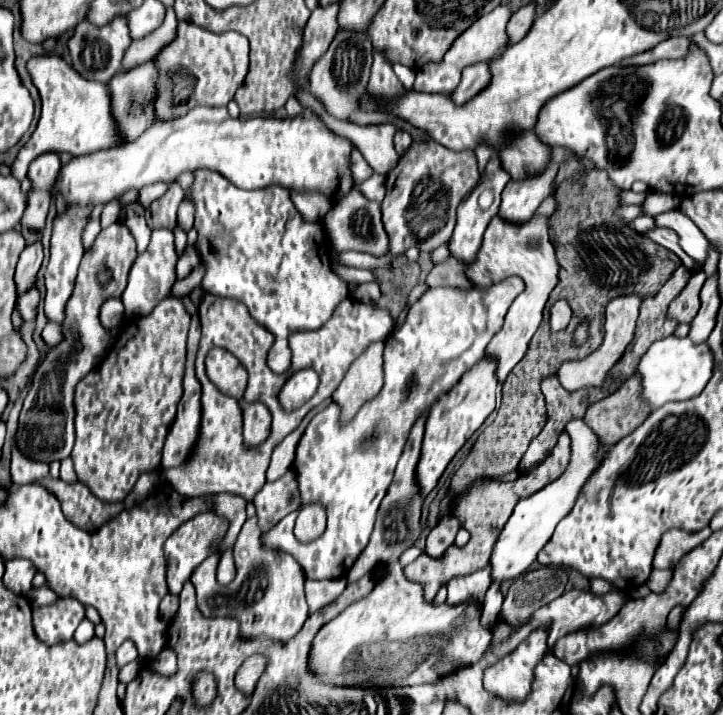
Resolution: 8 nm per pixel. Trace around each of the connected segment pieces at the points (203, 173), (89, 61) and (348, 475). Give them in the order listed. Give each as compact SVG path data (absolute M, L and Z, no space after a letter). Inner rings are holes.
M200 169L194 175L196 179L188 189L188 195L196 205L194 227L198 231L198 251L208 267L202 287L206 293L242 301L248 307L250 315L274 333L276 343L268 353L268 365L274 373L286 373L291 365L288 335L322 327L332 317L336 305L348 297L348 283L332 271L324 229L320 223L306 223L300 217L290 199L288 189L270 187L260 191L244 191L226 181L216 171ZM206 239L210 243L208 251L204 245Z
M116 17L110 23L96 27L88 21L82 21L76 29L74 35L68 41L68 49L70 49L70 57L72 57L72 67L90 81L100 81L100 83L108 83L120 69L120 61L126 53L126 49L130 47L132 37L130 37L130 29L128 29L128 19L126 17Z
M518 277L486 289L430 289L410 309L406 323L386 339L382 393L368 401L346 427L340 427L340 409L332 403L310 421L302 435L294 461L302 503L318 501L326 507L326 531L312 543L300 543L292 533L298 513L294 511L264 533L266 545L290 553L302 565L306 579L344 577L370 539L378 505L392 483L394 467L414 421L482 357L490 339L500 331L508 307L522 291L524 285Z

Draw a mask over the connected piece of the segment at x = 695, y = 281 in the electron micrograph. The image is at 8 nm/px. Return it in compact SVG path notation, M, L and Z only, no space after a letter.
M698 271L698 273L690 275L686 287L670 303L670 309L668 309L670 319L676 319L678 323L690 323L696 317L696 313L700 309L700 289L702 289L704 281L706 281L704 271Z

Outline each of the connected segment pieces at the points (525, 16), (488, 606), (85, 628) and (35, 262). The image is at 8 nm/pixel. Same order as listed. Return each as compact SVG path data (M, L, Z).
M534 1L528 3L528 5L524 5L524 7L520 7L520 9L512 15L512 19L510 19L510 23L508 23L510 43L518 43L518 41L528 33L528 29L530 29L532 23L534 23L534 15L536 15L536 3L534 3Z
M494 581L494 583L490 585L486 597L484 597L484 603L482 603L482 609L484 609L484 613L482 613L482 625L484 625L484 627L490 629L490 627L494 625L494 621L498 619L502 601L504 601L504 597L502 597L502 591L500 591L500 583Z
M84 619L80 623L80 627L76 629L76 633L74 633L74 641L86 643L86 641L90 641L90 637L94 637L94 625L88 619Z
M36 241L32 245L26 245L26 249L20 255L20 261L16 265L16 273L14 273L14 283L18 293L26 293L30 287L34 287L36 283L36 273L42 265L42 243Z

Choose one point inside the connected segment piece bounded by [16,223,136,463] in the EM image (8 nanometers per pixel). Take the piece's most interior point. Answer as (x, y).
(46, 432)

